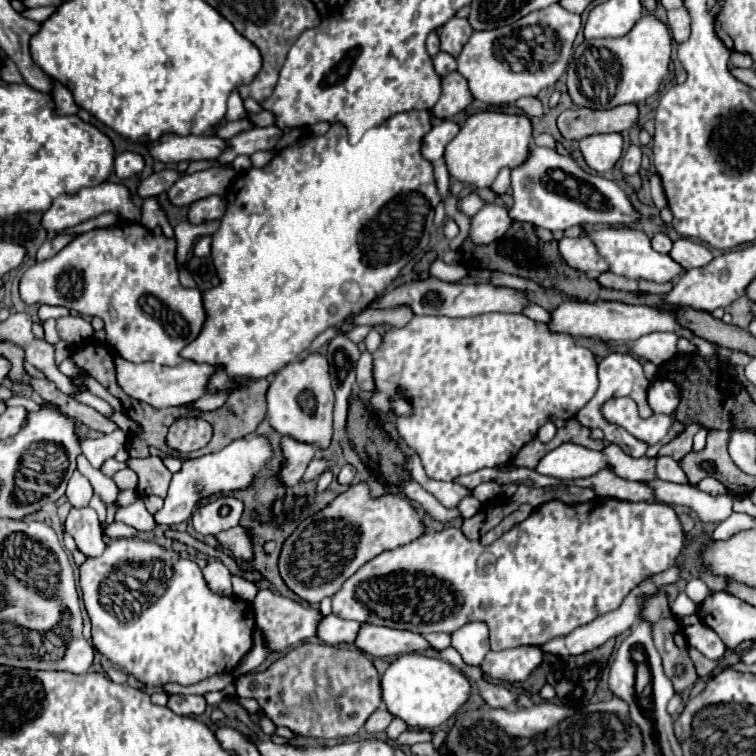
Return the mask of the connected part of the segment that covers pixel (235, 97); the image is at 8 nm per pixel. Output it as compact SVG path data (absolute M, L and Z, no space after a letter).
M233 90L231 96L229 96L229 102L227 102L227 120L241 120L243 118L243 100L241 96Z

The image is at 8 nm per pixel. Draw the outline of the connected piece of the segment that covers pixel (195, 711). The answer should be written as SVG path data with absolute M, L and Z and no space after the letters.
M169 696L167 706L181 716L199 716L205 710L205 698L203 696Z

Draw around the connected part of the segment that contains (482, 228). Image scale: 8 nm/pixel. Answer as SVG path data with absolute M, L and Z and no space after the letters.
M485 204L475 216L471 224L469 238L475 244L489 244L493 240L499 240L513 224L513 218L509 216L509 208L503 204Z

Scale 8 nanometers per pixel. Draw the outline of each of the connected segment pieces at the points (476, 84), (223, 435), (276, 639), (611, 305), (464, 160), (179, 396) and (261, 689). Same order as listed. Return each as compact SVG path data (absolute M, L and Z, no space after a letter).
M551 4L543 10L531 12L517 20L513 26L501 26L487 32L473 32L463 52L457 56L457 72L469 82L471 94L487 104L513 104L523 96L537 96L541 90L553 86L565 72L573 56L573 42L581 28L581 16L573 14L561 4Z
M257 380L245 390L237 390L229 394L223 408L215 412L197 412L197 416L205 416L205 420L213 426L211 442L201 450L201 454L217 452L231 444L233 440L255 432L255 428L265 418L265 392L267 380Z
M259 590L259 594L253 600L253 612L255 612L255 624L263 634L267 650L271 652L283 652L289 646L295 646L307 638L313 638L317 630L317 616L321 616L319 610L303 608L299 602L287 596L275 594L271 590Z
M565 300L555 310L551 310L551 320L547 322L549 332L597 338L601 342L633 342L655 330L675 330L677 322L671 312L659 312L649 306L633 306L623 302L587 302L587 300Z
M493 110L477 112L459 126L459 134L447 144L445 164L455 180L477 188L489 188L501 168L515 168L525 160L531 140L531 122L527 116L511 116Z
M115 356L115 374L117 384L123 388L123 392L135 400L141 400L145 404L151 404L153 408L167 408L167 406L183 406L189 404L205 394L205 384L209 376L215 372L209 364L197 364L191 360L183 360L177 366L159 366L153 362L141 362L133 364L121 356Z
M305 642L273 662L265 672L247 672L235 680L237 696L253 698L273 720L297 736L355 736L373 710L381 706L379 674L361 650Z

